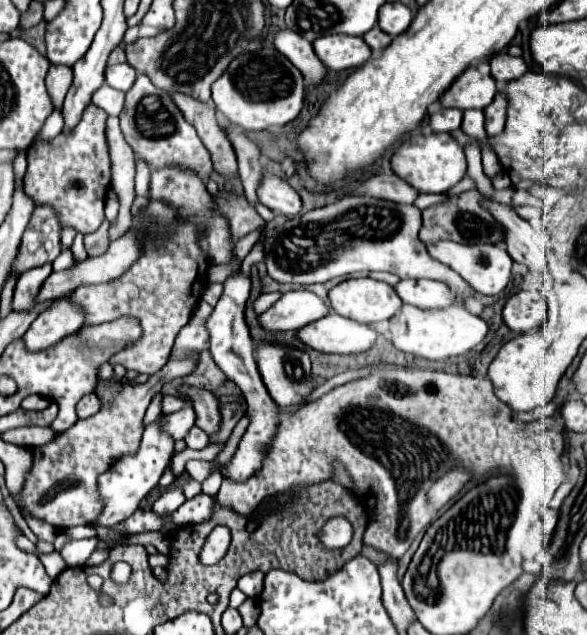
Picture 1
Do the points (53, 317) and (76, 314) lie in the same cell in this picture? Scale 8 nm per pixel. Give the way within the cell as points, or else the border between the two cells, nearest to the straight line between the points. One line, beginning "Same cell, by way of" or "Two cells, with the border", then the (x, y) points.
Same cell, by way of (64, 314)

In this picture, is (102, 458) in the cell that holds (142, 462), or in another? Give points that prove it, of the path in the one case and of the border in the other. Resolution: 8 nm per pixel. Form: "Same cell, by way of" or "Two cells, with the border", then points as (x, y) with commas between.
Two cells, with the border (118, 464), (118, 460), (120, 460), (122, 456), (130, 456), (138, 449), (145, 428)

